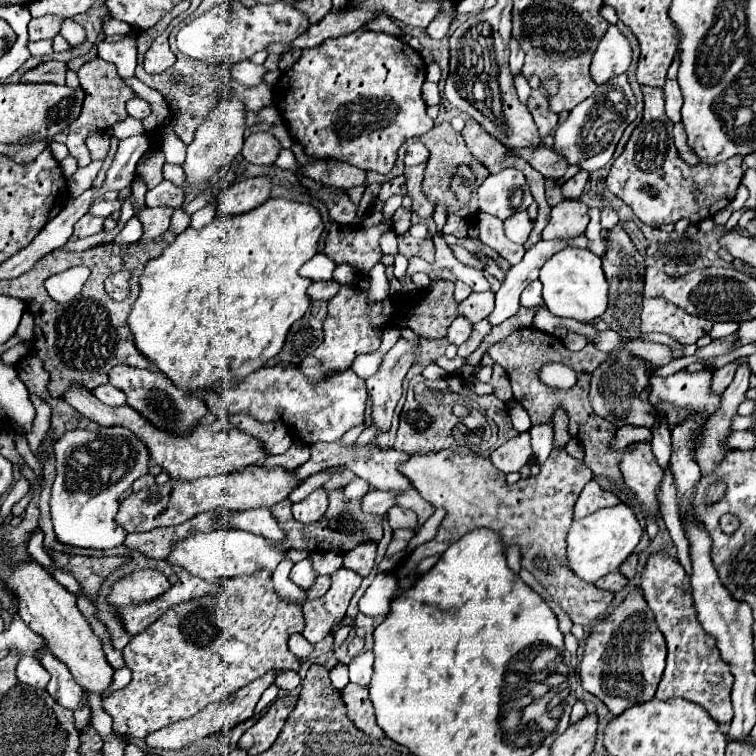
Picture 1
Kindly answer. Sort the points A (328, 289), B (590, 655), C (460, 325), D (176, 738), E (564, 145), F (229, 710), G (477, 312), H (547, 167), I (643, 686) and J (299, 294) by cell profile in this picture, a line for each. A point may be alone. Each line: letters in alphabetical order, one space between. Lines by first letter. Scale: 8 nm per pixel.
A
B I
C
D F
E
G
H
J

